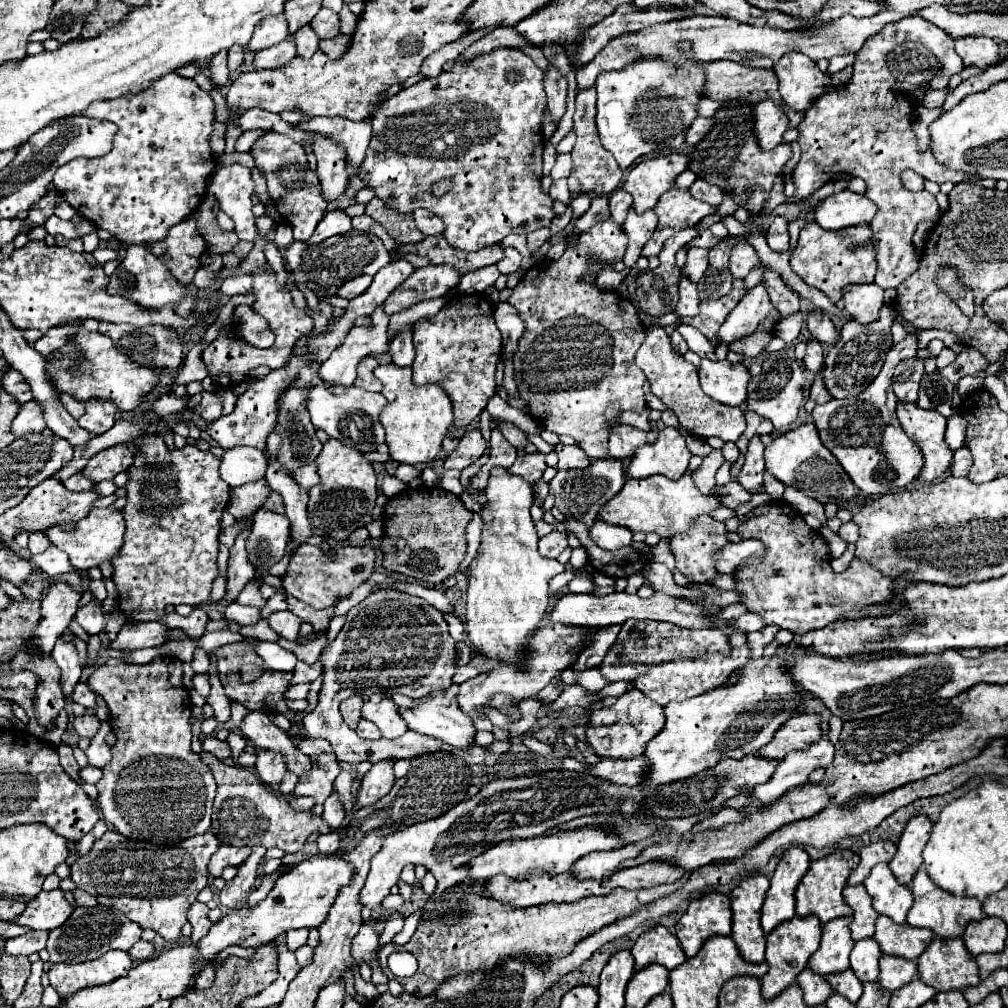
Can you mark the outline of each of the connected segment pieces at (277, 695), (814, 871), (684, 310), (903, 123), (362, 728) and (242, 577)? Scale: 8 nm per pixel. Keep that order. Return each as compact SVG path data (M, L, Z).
M264 672L256 682L244 684L240 674L232 674L226 676L226 696L230 700L238 700L248 710L250 704L262 704L266 712L280 710L286 718L292 718L296 712L290 712L286 708L286 700L282 698L290 680L292 672Z
M836 848L828 856L820 858L820 860L814 860L810 864L808 872L804 874L804 878L800 880L798 888L796 888L796 912L800 916L816 914L822 924L832 920L832 918L850 916L852 908L844 902L842 890L846 886L846 880L850 876L850 872L854 870L854 866L858 866L858 862L860 862L858 854L854 850L848 850L848 848Z
M682 276L680 280L680 302L676 306L676 314L678 318L684 318L684 316L696 316L698 314L698 290L696 290L696 284L692 284L688 278Z
M908 16L902 18L898 22L890 22L886 24L878 34L870 36L862 50L856 54L856 62L854 62L854 74L850 78L848 84L832 88L828 94L824 94L822 98L818 98L810 110L806 110L804 120L798 126L798 144L802 146L802 158L798 162L798 166L794 168L794 184L796 184L796 192L794 192L794 202L804 202L808 200L818 188L822 188L826 182L830 182L836 174L850 174L850 176L860 176L868 190L866 190L866 198L870 198L876 206L878 212L872 218L870 226L874 230L874 244L876 244L876 260L878 260L878 272L876 272L876 284L880 288L896 288L898 284L902 284L910 274L914 274L918 270L918 262L920 256L916 254L914 246L912 246L912 234L918 226L918 222L922 220L938 220L938 202L934 198L934 194L925 189L918 192L904 190L904 186L900 184L900 174L908 168L914 168L918 174L924 174L928 180L936 183L952 182L954 184L963 182L966 178L973 176L966 175L963 172L952 172L948 168L944 168L932 154L932 148L926 148L920 154L918 148L918 138L912 132L912 104L908 94L902 92L894 92L892 86L896 82L896 78L890 74L888 66L886 66L886 54L902 44L902 42L920 42L920 44L932 44L932 36L930 34L938 34L938 50L942 52L942 66L940 72L929 82L929 87L935 90L944 90L948 86L948 80L952 74L960 74L962 72L962 60L954 50L954 40L944 32L938 30L938 26L922 20L920 16Z
M364 718L360 720L360 724L358 724L356 732L358 732L358 736L360 736L360 738L366 738L366 740L376 740L376 738L380 738L380 736L382 736L382 734L380 734L380 730L378 730L378 726L374 726L374 722L366 722Z
M244 530L244 532L236 538L234 546L230 548L228 588L226 588L226 596L220 600L222 608L226 608L228 604L236 602L236 598L238 598L238 594L242 592L244 584L256 576L252 564L250 564L248 558L246 558L246 538L248 538L248 534L250 534L250 530Z

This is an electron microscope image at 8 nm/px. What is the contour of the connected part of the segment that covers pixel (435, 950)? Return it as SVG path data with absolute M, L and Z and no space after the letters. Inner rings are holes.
M686 872L686 876L674 884L656 886L650 890L614 890L614 894L608 894L606 898L582 898L582 902L572 902L572 904L540 904L540 906L530 906L530 908L514 908L512 904L506 904L506 902L466 896L464 900L468 904L466 916L462 918L446 916L438 920L422 920L408 944L404 946L388 944L380 950L378 954L380 966L384 974L392 980L394 974L388 970L388 964L386 964L388 956L392 952L414 954L418 960L418 970L414 976L404 978L404 990L412 990L410 994L426 996L426 994L432 994L438 984L442 984L446 978L454 974L492 970L500 962L500 958L510 958L510 956L530 956L530 958L538 956L542 960L562 958L572 952L578 940L682 888L686 884L688 874L690 872ZM486 924L494 924L494 928Z

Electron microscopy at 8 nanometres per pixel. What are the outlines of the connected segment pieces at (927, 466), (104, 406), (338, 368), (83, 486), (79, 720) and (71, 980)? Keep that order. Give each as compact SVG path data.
M898 402L896 414L902 430L924 454L924 466L918 480L932 482L940 478L952 462L952 450L944 442L946 418L934 410L922 410L910 402Z
M86 402L86 414L78 418L80 428L88 430L90 434L104 434L110 430L116 418L116 406L110 406L110 402Z
M380 304L372 314L370 314L370 324L366 326L354 326L344 342L330 354L330 358L320 366L320 378L324 382L334 382L342 386L352 386L356 378L356 366L360 364L362 358L366 356L376 356L376 354L386 354L388 352L388 324L390 324L390 314L384 312L384 306Z
M78 472L78 474L70 476L70 478L64 482L64 486L66 486L68 490L82 492L82 490L90 490L90 488L94 486L94 482L92 482L92 480L88 480L88 478L86 478L82 472Z
M86 710L82 716L76 716L76 718L74 718L72 726L74 726L74 730L78 732L80 738L82 738L82 736L94 738L94 734L96 734L98 728L100 728L100 720L98 720L98 716L96 716L94 712Z
M110 950L102 958L92 962L52 966L48 976L50 976L50 986L64 1000L82 988L114 982L116 978L126 976L130 968L132 968L132 960L128 952Z

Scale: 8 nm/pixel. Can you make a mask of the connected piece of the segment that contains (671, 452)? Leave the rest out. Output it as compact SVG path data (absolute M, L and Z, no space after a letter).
M664 428L658 434L660 436L654 444L644 444L634 452L634 458L628 466L630 478L648 478L662 474L670 480L678 480L686 472L692 454L686 448L680 432L674 428Z

